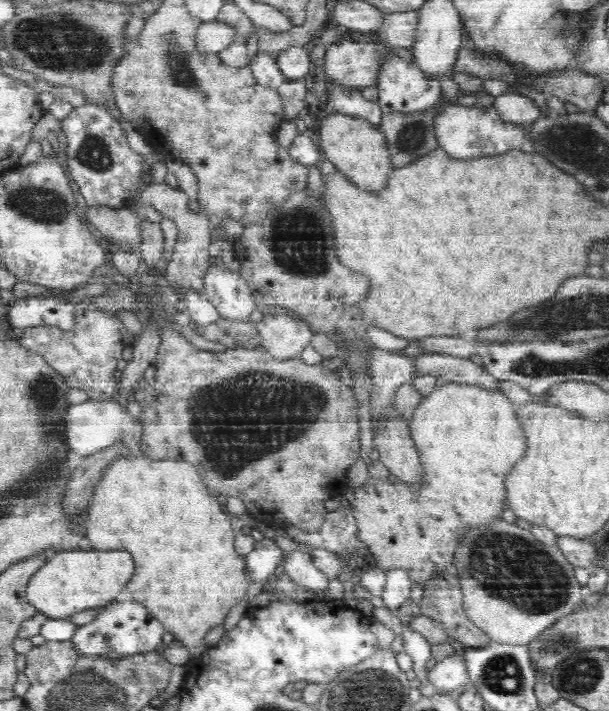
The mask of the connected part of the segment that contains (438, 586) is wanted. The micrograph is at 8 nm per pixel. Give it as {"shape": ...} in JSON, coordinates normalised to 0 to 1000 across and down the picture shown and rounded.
{"shape":[[[729,805],[719,807],[695,824],[695,841],[686,847],[693,865],[706,868],[726,878],[726,885],[739,902],[754,911],[788,911],[801,907],[806,900],[801,893],[788,886],[767,866],[760,854],[760,834],[754,813],[749,809]]]}

